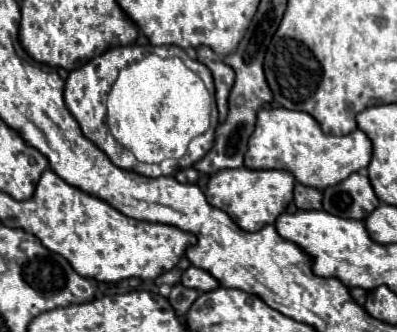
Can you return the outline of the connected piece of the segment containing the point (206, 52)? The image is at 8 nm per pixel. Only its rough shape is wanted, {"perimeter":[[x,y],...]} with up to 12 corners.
{"perimeter":[[198,48],[198,60],[212,72],[220,124],[228,114],[228,94],[234,84],[232,68],[210,48]]}

